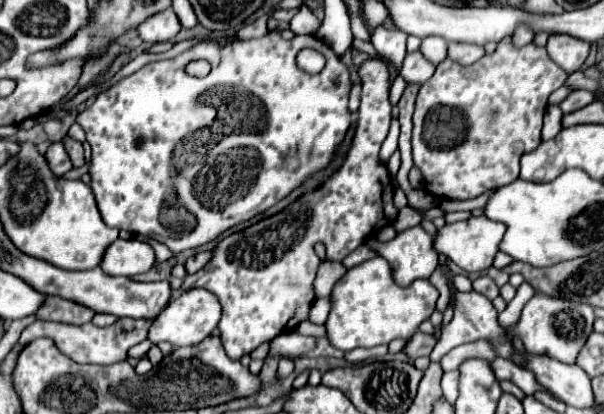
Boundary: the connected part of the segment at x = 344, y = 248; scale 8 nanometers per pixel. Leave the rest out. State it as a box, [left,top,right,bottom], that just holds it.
[184,59,398,361]

